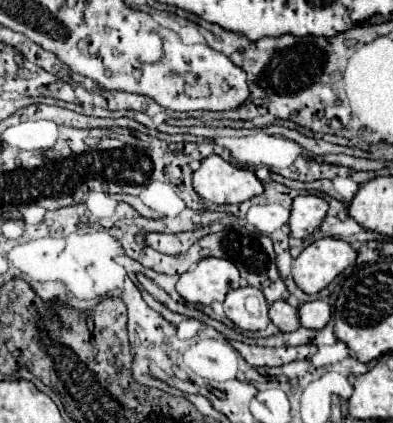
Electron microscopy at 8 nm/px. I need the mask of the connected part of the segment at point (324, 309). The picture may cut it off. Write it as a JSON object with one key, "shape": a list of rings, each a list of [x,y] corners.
{"shape":[[[311,300],[311,302],[305,302],[299,306],[299,314],[301,314],[301,324],[305,328],[319,330],[329,322],[331,308],[323,300]]]}

